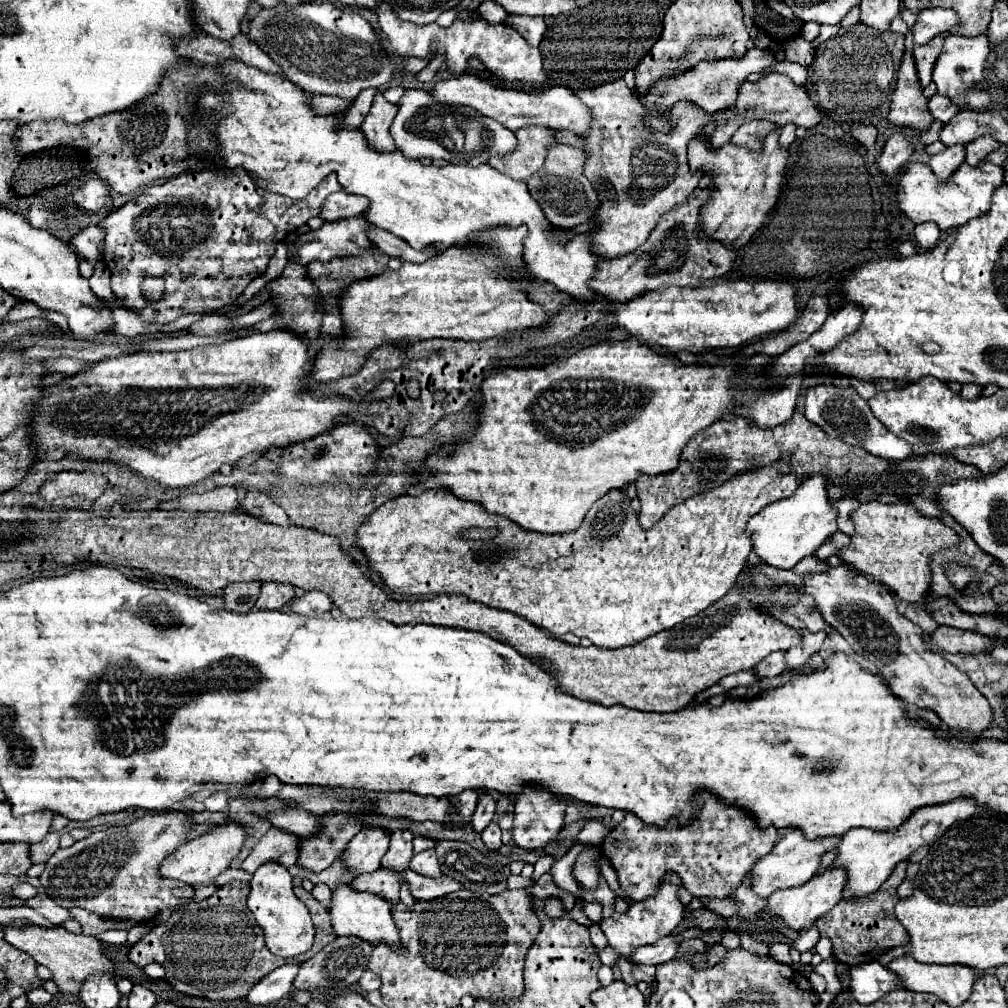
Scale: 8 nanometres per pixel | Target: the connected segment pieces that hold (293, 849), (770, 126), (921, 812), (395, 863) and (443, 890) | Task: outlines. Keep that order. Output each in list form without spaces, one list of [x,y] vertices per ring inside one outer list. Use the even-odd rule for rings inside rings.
[[[270,827],[268,833],[256,843],[256,847],[246,857],[246,861],[242,863],[242,869],[254,873],[262,863],[266,863],[270,859],[282,863],[284,867],[292,867],[298,859],[296,835]]]
[[[748,121],[744,125],[740,125],[736,129],[736,133],[732,135],[732,143],[736,143],[738,147],[750,147],[752,151],[762,151],[764,149],[764,139],[768,133],[776,131],[778,125],[774,125],[772,121]]]
[[[960,797],[942,805],[926,805],[912,813],[910,819],[906,819],[900,829],[894,831],[872,831],[872,829],[852,829],[842,835],[842,843],[838,845],[838,859],[834,861],[836,867],[846,867],[848,871],[848,883],[844,889],[844,899],[852,897],[866,897],[888,879],[896,863],[906,861],[918,847],[928,845],[936,841],[950,825],[954,825],[958,819],[970,819],[976,813],[976,801],[970,797]]]
[[[398,829],[390,837],[390,849],[382,857],[382,867],[390,871],[406,871],[412,859],[412,839],[414,835],[408,829]]]
[[[410,869],[406,871],[406,881],[410,883],[410,893],[414,899],[436,899],[462,889],[462,883],[456,883],[452,877],[442,875],[440,879],[432,879],[426,875],[416,875]]]

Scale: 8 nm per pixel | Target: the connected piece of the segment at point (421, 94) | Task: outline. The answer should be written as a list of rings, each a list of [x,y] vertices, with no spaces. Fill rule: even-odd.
[[[408,89],[398,103],[398,113],[392,123],[396,149],[412,159],[446,159],[454,165],[484,165],[494,155],[512,153],[518,147],[514,131],[508,131],[494,119],[480,115],[472,107],[452,107],[432,101],[422,89]]]

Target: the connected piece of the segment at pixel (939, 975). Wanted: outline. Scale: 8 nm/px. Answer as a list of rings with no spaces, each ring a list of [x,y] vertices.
[[[910,955],[906,957],[896,957],[894,961],[890,961],[886,965],[890,971],[898,973],[904,987],[910,989],[910,991],[924,991],[924,993],[934,993],[938,995],[942,1001],[946,1001],[948,1005],[952,1007],[958,1007],[962,1005],[968,997],[970,997],[970,991],[976,983],[976,971],[968,965],[926,965],[926,963],[918,963],[914,961]]]

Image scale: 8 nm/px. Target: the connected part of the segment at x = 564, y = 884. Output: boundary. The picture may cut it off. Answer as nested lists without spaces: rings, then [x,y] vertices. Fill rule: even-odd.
[[[576,843],[564,857],[560,857],[554,867],[552,867],[552,877],[554,877],[554,883],[566,891],[570,891],[572,895],[576,895],[576,889],[578,889],[578,883],[572,875],[572,867],[576,865],[576,859],[582,851],[586,849],[596,849],[596,845],[592,843]]]

